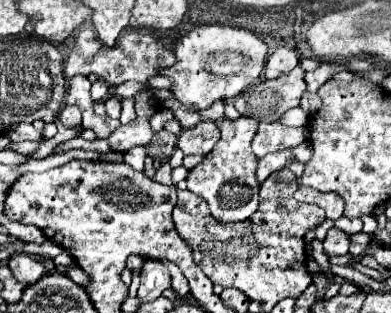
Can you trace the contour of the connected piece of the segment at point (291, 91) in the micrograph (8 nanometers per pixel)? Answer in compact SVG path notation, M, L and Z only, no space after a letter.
M295 66L291 72L281 74L275 80L251 84L235 98L235 108L241 116L251 116L259 122L275 122L285 110L299 106L305 88L305 70Z

